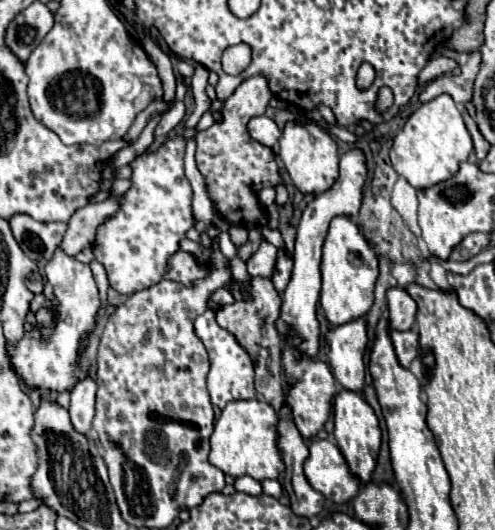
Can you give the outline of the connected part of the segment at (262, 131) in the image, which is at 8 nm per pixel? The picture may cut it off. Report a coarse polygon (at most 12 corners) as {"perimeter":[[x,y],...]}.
{"perimeter":[[268,116],[248,122],[248,132],[260,144],[270,146],[282,134]]}

